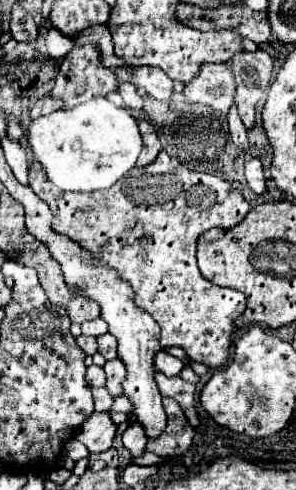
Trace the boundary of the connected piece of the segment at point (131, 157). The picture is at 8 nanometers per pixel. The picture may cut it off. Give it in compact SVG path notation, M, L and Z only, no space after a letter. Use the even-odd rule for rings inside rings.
M93 99L77 105L71 111L53 111L47 117L39 117L31 121L29 145L33 149L33 157L45 167L47 177L53 185L57 185L63 191L97 191L97 189L111 187L135 167L143 141L141 141L137 121L129 111L115 107L107 99Z

